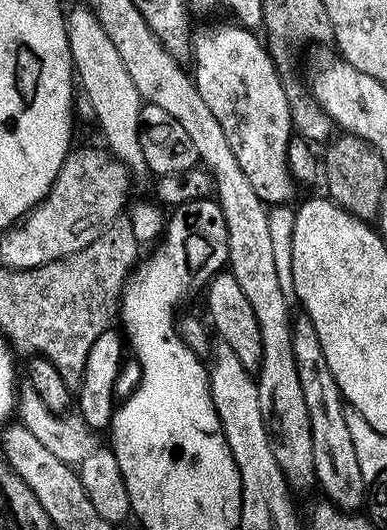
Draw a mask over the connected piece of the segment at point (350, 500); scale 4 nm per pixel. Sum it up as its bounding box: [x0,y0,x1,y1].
[292,315,366,514]

